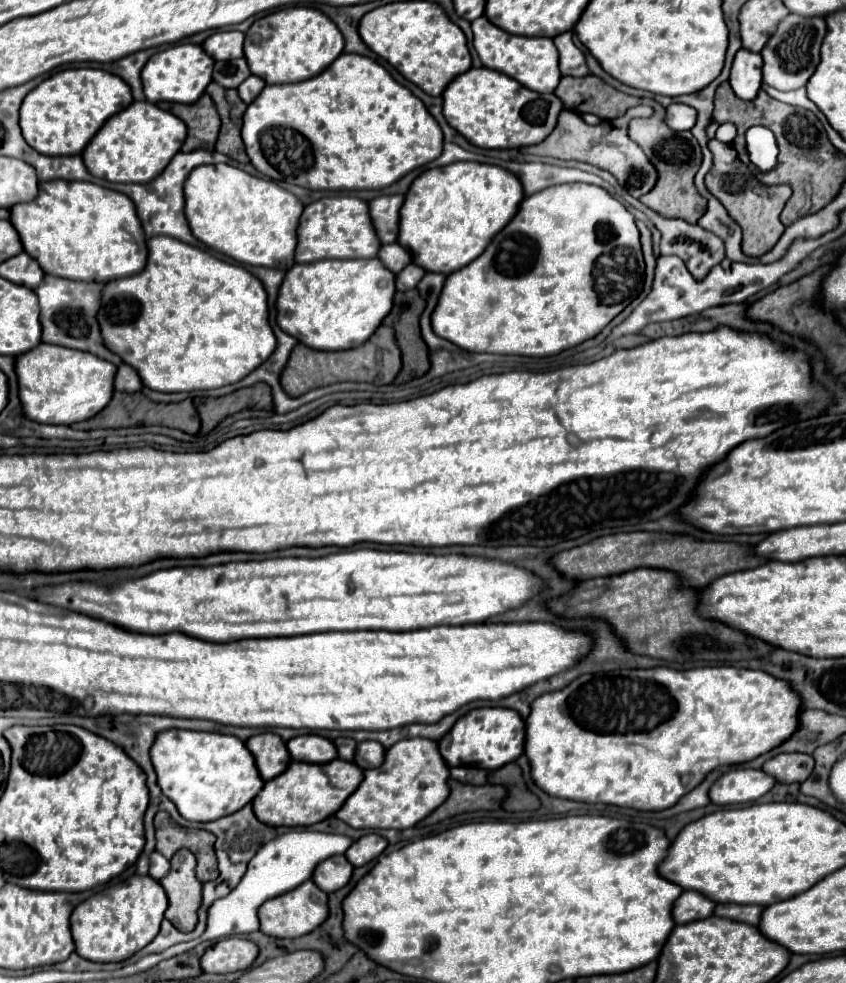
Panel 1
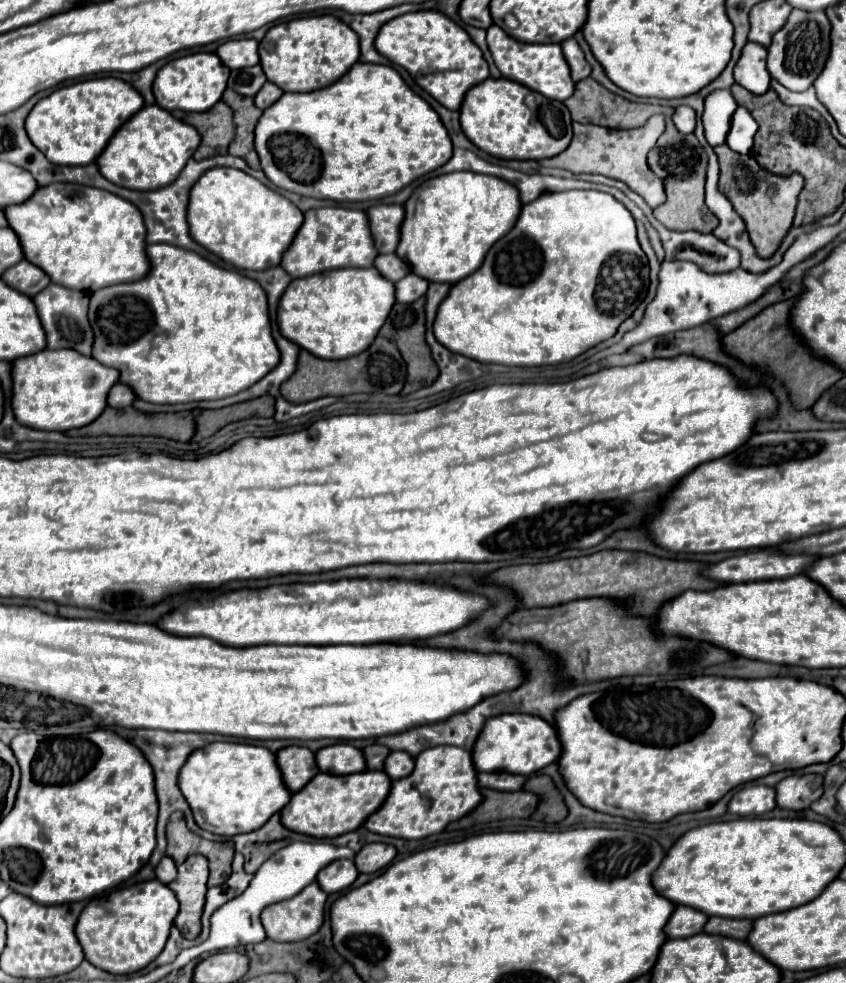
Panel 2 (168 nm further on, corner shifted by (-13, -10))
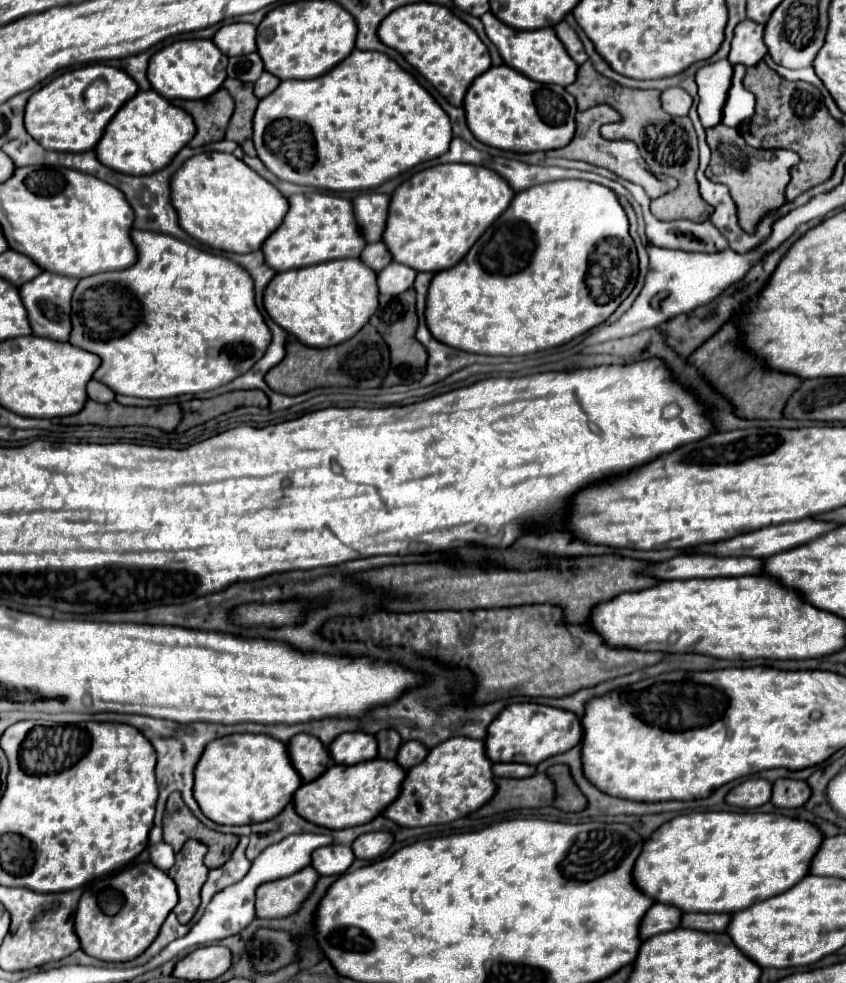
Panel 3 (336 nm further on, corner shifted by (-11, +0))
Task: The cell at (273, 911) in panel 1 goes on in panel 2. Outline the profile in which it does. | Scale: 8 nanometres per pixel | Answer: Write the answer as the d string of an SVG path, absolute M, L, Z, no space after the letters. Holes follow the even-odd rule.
M314 882L298 896L270 904L262 910L260 920L270 940L304 940L320 928L324 920L326 892Z

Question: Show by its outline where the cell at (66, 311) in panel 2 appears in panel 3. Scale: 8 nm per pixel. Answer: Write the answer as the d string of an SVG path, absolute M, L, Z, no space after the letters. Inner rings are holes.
M42 272L34 280L20 286L20 296L28 310L28 320L30 320L34 336L44 336L44 338L60 340L60 342L70 340L70 300L72 300L72 292L76 284L78 284L78 278Z

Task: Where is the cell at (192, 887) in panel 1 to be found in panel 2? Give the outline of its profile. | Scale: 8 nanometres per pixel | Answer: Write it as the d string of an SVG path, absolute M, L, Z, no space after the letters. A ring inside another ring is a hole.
M194 854L178 866L176 880L168 884L168 888L174 890L180 902L174 926L188 940L194 940L200 934L200 916L204 908L206 882L208 882L208 860L200 854Z

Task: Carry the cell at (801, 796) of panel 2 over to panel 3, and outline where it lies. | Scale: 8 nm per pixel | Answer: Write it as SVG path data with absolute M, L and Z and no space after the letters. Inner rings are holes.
M780 778L772 786L770 802L778 808L800 808L810 798L810 786L804 780Z

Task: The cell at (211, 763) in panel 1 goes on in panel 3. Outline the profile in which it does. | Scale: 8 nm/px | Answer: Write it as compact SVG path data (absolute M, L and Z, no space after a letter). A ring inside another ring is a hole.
M230 734L206 744L194 768L194 798L216 824L254 824L274 818L292 800L302 778L288 760L286 746L264 734Z

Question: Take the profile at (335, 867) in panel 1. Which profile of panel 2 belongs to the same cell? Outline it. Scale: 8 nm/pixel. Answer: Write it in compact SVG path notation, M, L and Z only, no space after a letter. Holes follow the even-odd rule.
M342 858L342 860L334 860L326 868L322 868L316 876L316 882L320 884L320 888L326 894L332 894L332 892L342 892L348 886L352 886L356 876L358 876L358 870L356 870L354 862L348 858Z

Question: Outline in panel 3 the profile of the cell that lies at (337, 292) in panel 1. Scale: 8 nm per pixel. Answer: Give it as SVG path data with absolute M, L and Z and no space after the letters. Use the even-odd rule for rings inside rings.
M352 258L278 272L264 290L264 308L278 326L306 346L342 344L356 336L378 308L376 274Z

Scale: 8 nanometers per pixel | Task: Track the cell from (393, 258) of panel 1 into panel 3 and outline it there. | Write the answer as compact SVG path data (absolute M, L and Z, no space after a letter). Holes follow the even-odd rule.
M376 242L376 244L368 244L362 254L360 254L360 260L370 266L372 270L380 272L382 268L386 268L390 262L392 262L392 256L388 252L388 248L384 246L384 242Z

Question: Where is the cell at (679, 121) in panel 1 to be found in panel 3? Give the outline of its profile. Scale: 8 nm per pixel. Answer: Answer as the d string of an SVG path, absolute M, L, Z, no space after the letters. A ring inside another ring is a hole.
M668 88L668 90L664 90L660 100L662 100L662 108L670 116L688 116L688 110L692 106L690 94L686 90L682 90L682 88Z

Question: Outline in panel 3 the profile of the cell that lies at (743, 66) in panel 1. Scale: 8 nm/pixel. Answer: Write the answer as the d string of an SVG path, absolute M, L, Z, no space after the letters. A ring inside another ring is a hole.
M752 20L740 22L734 30L734 40L732 40L732 50L728 54L728 62L732 66L736 64L742 64L746 68L756 66L766 54L762 36L764 36L762 24L756 24Z

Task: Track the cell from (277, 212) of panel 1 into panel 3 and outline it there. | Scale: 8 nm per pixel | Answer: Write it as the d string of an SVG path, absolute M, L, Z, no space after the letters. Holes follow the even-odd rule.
M202 152L192 156L174 174L170 186L172 186L172 204L178 210L180 226L196 240L226 252L248 254L260 250L262 242L266 240L266 234L272 234L274 226L282 222L282 214L286 214L286 198L282 196L282 192L268 180L258 176L242 160L224 152Z

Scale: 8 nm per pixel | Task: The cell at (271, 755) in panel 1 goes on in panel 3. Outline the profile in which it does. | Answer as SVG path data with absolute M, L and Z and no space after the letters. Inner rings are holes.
M296 734L288 742L288 756L296 772L302 776L302 782L312 782L330 764L330 754L326 746L310 734Z

